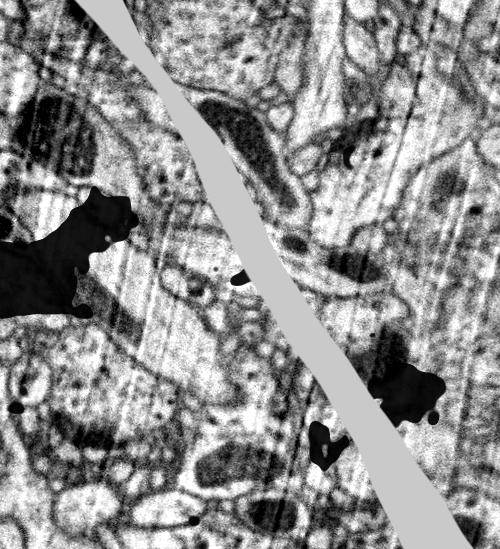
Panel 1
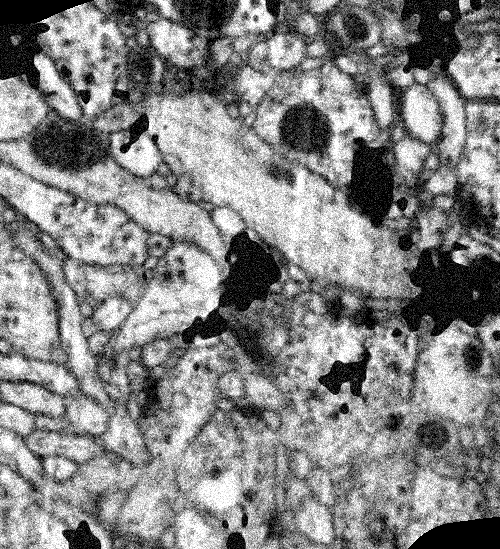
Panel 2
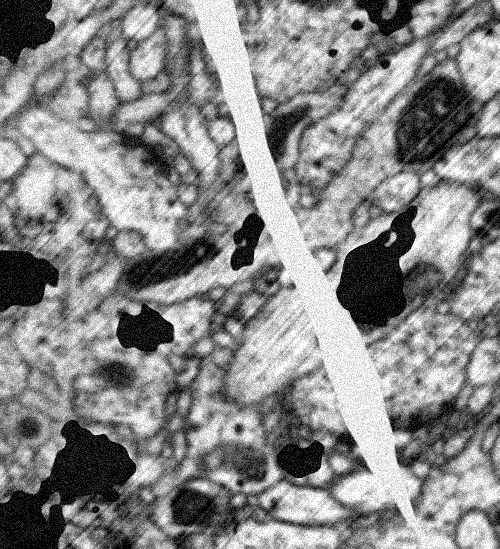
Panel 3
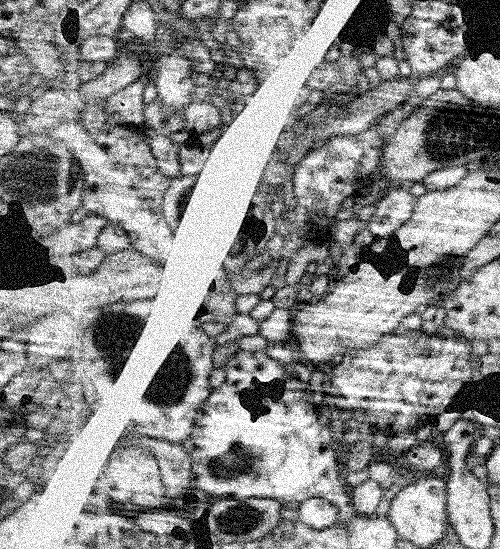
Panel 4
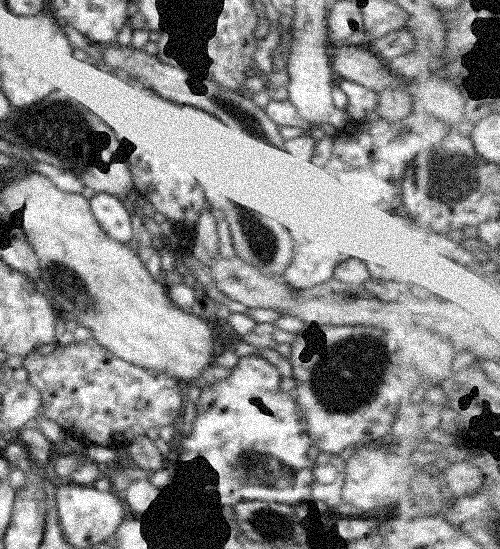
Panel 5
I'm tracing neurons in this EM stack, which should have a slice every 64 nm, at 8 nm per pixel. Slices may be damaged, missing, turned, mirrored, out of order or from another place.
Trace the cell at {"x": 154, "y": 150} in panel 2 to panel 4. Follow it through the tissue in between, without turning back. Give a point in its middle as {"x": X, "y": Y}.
{"x": 395, "y": 211}

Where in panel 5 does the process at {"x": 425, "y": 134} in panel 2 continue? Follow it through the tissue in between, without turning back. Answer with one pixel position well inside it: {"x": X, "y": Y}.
{"x": 86, "y": 516}

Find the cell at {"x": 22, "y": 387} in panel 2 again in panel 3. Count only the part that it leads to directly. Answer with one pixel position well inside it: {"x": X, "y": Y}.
{"x": 148, "y": 59}

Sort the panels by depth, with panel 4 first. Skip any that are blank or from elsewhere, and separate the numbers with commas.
4, 5, 1, 3, 2

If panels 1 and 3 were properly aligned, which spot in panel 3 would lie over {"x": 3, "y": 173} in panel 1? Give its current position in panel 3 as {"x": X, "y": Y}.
{"x": 490, "y": 160}

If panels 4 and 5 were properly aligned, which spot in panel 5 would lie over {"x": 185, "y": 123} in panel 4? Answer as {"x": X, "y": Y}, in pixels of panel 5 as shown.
{"x": 302, "y": 120}

